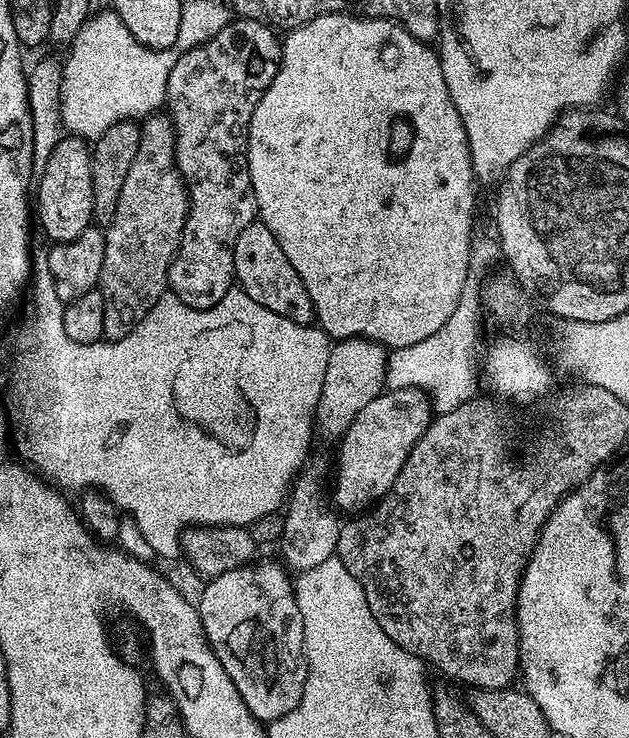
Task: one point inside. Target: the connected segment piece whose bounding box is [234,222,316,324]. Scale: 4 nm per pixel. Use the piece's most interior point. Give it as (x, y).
(260, 269)

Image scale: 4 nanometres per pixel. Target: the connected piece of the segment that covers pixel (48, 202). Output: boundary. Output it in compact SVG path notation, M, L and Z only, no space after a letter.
M71 134L61 135L60 141L58 142L58 146L54 146L54 154L50 154L50 162L46 162L46 166L39 173L38 176L38 184L40 180L40 186L35 187L34 190L34 216L38 221L38 228L45 232L46 235L49 236L49 241L52 244L65 244L66 242L70 242L74 238L78 238L78 234L82 234L82 230L88 228L92 223L92 207L94 206L94 186L90 186L90 162L92 161L92 149L90 147L89 141L80 139L79 136L73 136Z

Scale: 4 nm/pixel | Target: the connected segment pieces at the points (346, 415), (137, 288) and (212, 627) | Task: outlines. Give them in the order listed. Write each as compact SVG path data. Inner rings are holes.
M355 336L352 340L337 340L332 344L330 358L326 362L326 378L322 378L322 398L318 398L316 407L315 431L324 436L335 436L340 438L358 418L358 410L362 410L374 398L379 396L386 388L386 377L388 375L388 352L383 344L375 344L373 340L363 340Z
M152 114L140 124L140 141L138 142L138 154L134 154L134 162L130 165L129 172L126 173L126 186L122 186L122 198L118 198L118 210L114 210L114 219L109 222L104 232L104 245L106 246L106 254L102 258L102 274L98 291L102 294L102 302L106 306L106 311L102 318L102 330L104 331L105 340L117 340L118 338L126 338L126 334L130 334L130 330L134 330L134 326L138 326L138 322L142 322L142 318L146 318L146 314L154 306L154 302L158 302L160 296L165 295L168 288L168 271L172 265L172 259L176 257L176 251L180 245L182 238L182 230L184 223L188 217L188 187L184 184L176 170L176 131L172 125L171 119L164 114Z
M264 560L261 564L258 564L258 562L251 562L244 565L242 568L235 568L221 576L215 576L213 580L207 581L203 586L205 588L201 590L200 600L198 599L201 629L204 633L204 637L208 639L208 644L212 648L212 652L218 658L218 662L222 662L222 670L226 670L226 674L230 676L230 682L234 682L234 686L238 690L238 694L242 694L242 702L246 702L250 714L254 714L254 718L261 722L271 722L282 718L286 714L290 714L290 710L294 710L294 706L298 706L298 702L302 698L302 690L306 686L308 659L304 656L302 614L298 610L298 602L296 601L296 594L294 591L294 580L290 575L289 569L285 568L283 563L276 561L275 564L272 560Z

